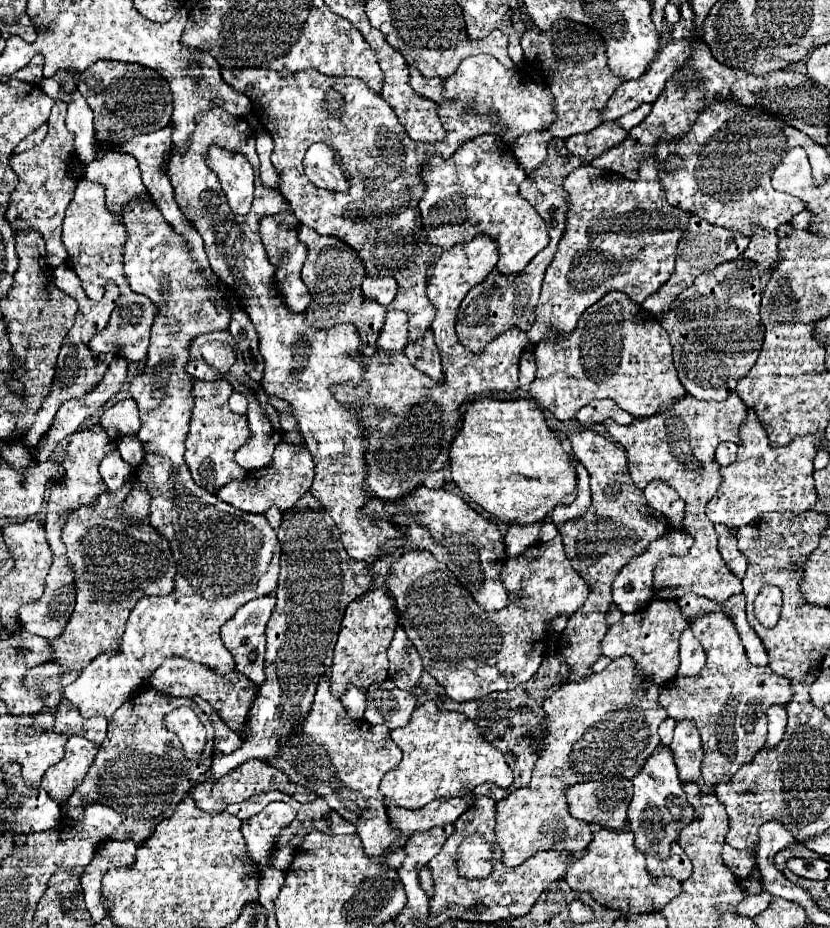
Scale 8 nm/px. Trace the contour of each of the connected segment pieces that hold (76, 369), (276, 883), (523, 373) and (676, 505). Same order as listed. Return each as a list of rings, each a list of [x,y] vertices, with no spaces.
[[[62,263],[62,265],[58,265],[54,269],[54,281],[56,281],[56,287],[60,291],[76,299],[78,313],[76,313],[76,321],[74,321],[72,329],[68,331],[68,335],[64,339],[64,345],[60,347],[56,375],[54,375],[54,381],[52,381],[52,387],[50,387],[50,395],[42,401],[42,409],[38,409],[34,425],[28,429],[28,433],[24,433],[20,437],[22,445],[26,445],[26,447],[36,447],[42,441],[42,437],[50,429],[50,425],[54,421],[54,415],[56,415],[58,407],[62,405],[62,401],[78,399],[78,397],[84,397],[86,393],[90,393],[90,389],[94,389],[94,385],[98,385],[98,381],[102,381],[102,375],[106,375],[106,369],[114,361],[114,355],[110,355],[110,353],[94,353],[94,351],[90,351],[88,349],[88,341],[107,325],[110,315],[115,308],[114,297],[119,295],[117,285],[112,280],[109,280],[105,285],[105,291],[107,292],[104,298],[96,303],[96,301],[90,301],[86,297],[80,281],[78,281],[78,275],[70,269],[68,263]]]
[[[268,867],[268,869],[262,871],[258,893],[260,893],[260,903],[264,905],[266,911],[274,911],[274,901],[276,901],[276,897],[278,897],[280,887],[282,887],[284,875],[286,875],[284,871],[274,869],[274,867]]]
[[[526,349],[522,353],[522,359],[520,359],[520,387],[526,389],[532,379],[534,379],[534,373],[536,373],[536,365],[534,365],[534,357],[532,357],[532,351]]]
[[[650,481],[650,485],[644,487],[644,495],[648,505],[652,505],[656,511],[660,511],[668,523],[676,529],[682,529],[682,515],[684,505],[678,493],[672,491],[672,487],[666,485],[666,481]]]

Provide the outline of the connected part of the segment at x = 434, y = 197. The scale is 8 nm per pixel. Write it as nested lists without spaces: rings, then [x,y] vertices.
[[[486,133],[470,141],[464,141],[454,151],[454,155],[446,159],[446,167],[422,167],[420,179],[424,181],[424,195],[418,203],[418,209],[422,213],[428,243],[448,249],[456,243],[470,241],[476,233],[488,233],[500,243],[500,259],[496,267],[502,273],[522,271],[528,265],[528,261],[548,245],[548,229],[544,219],[528,201],[524,201],[518,195],[518,187],[526,179],[526,173],[518,167],[512,147],[508,147],[498,135]]]

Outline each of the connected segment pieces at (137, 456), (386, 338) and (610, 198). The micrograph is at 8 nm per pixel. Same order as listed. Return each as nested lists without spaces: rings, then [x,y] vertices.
[[[122,437],[122,441],[118,441],[118,451],[122,455],[122,459],[126,463],[130,463],[132,467],[138,467],[142,463],[144,457],[144,449],[142,443],[138,441],[138,437]]]
[[[388,309],[386,321],[382,325],[382,333],[378,333],[376,349],[386,351],[390,355],[402,353],[406,343],[408,343],[408,325],[406,325],[406,321],[408,321],[406,313]]]
[[[648,155],[640,161],[638,179],[630,181],[618,173],[580,165],[564,181],[570,193],[566,231],[546,271],[540,301],[534,309],[536,321],[528,339],[538,343],[548,327],[570,333],[580,315],[610,291],[622,291],[642,303],[656,293],[674,273],[676,249],[688,229],[690,213],[670,205],[660,181],[660,161]]]

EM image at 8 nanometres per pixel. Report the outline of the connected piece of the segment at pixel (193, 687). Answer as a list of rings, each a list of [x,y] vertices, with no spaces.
[[[168,657],[158,671],[152,673],[150,677],[150,687],[156,691],[166,693],[168,697],[202,697],[206,699],[222,717],[222,721],[232,729],[232,731],[240,731],[246,725],[246,717],[248,711],[254,703],[254,697],[258,693],[258,687],[254,687],[254,681],[250,681],[244,673],[238,673],[238,669],[232,669],[230,673],[226,673],[226,677],[218,677],[216,673],[212,673],[210,667],[206,665],[198,665],[194,661],[186,661],[184,657]]]

